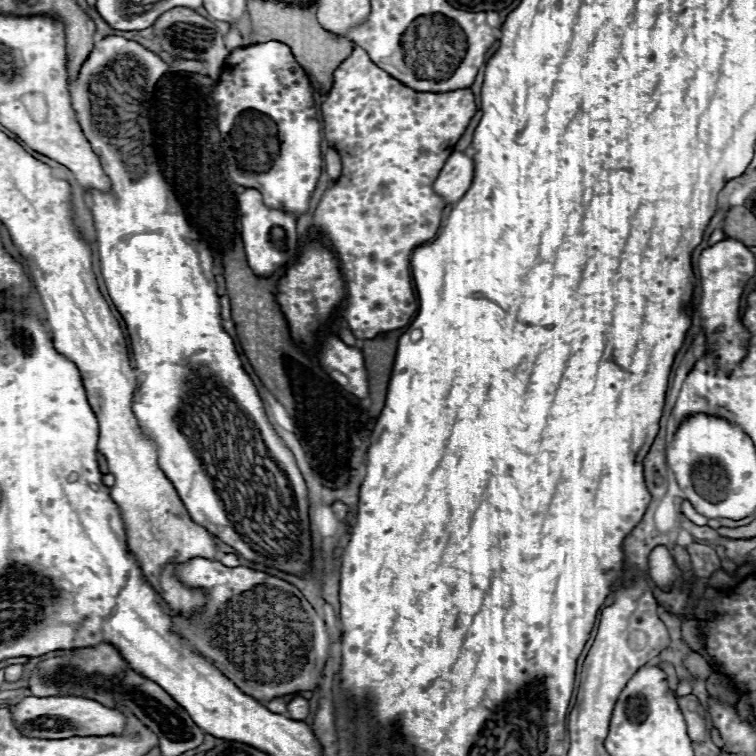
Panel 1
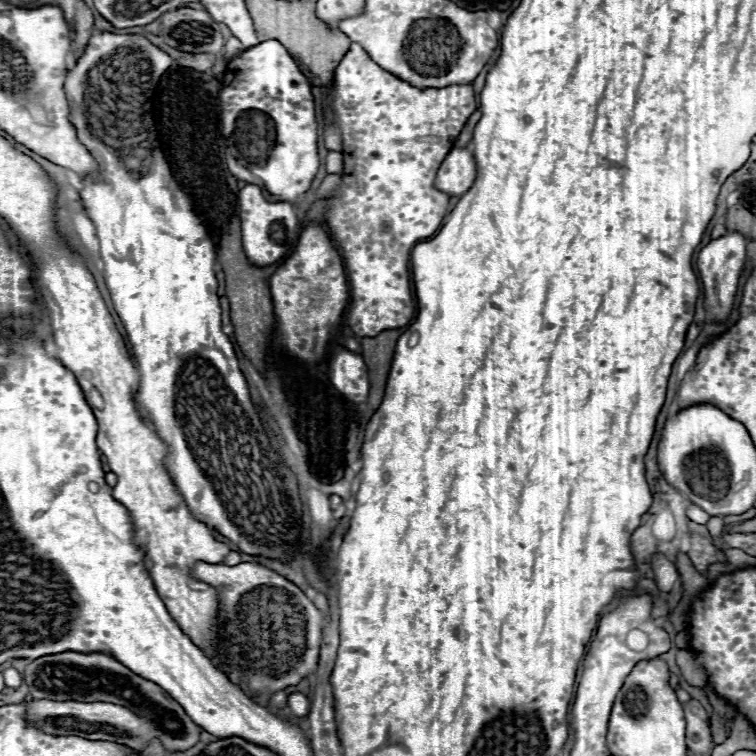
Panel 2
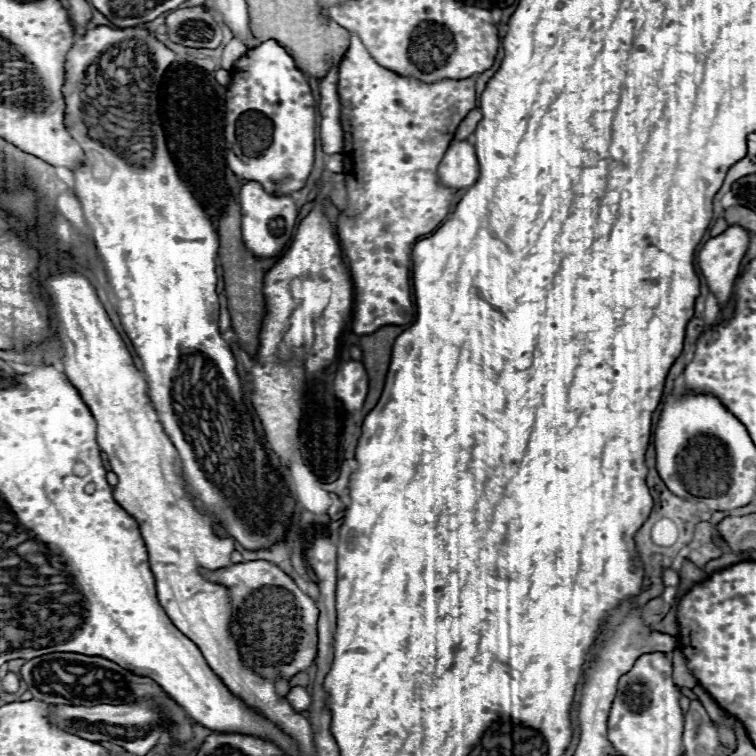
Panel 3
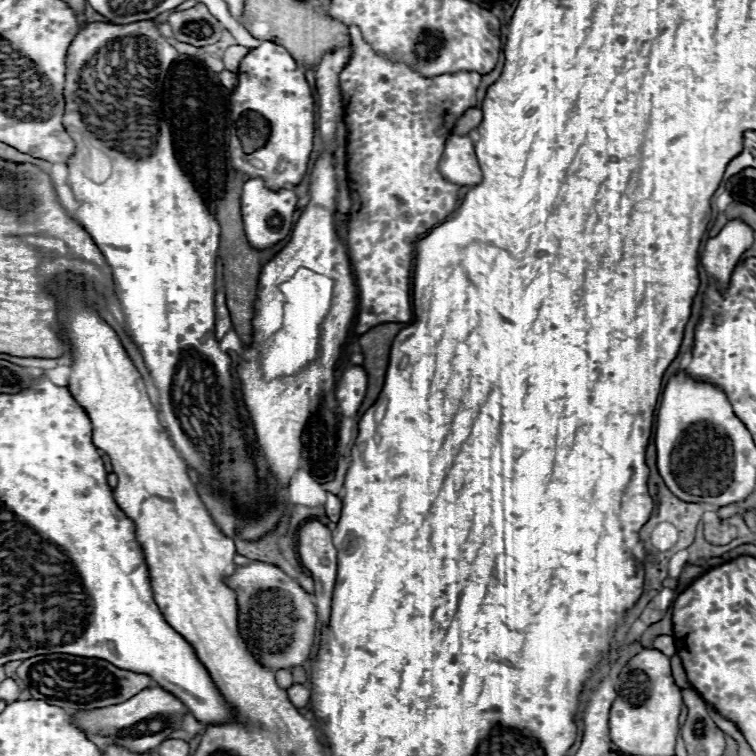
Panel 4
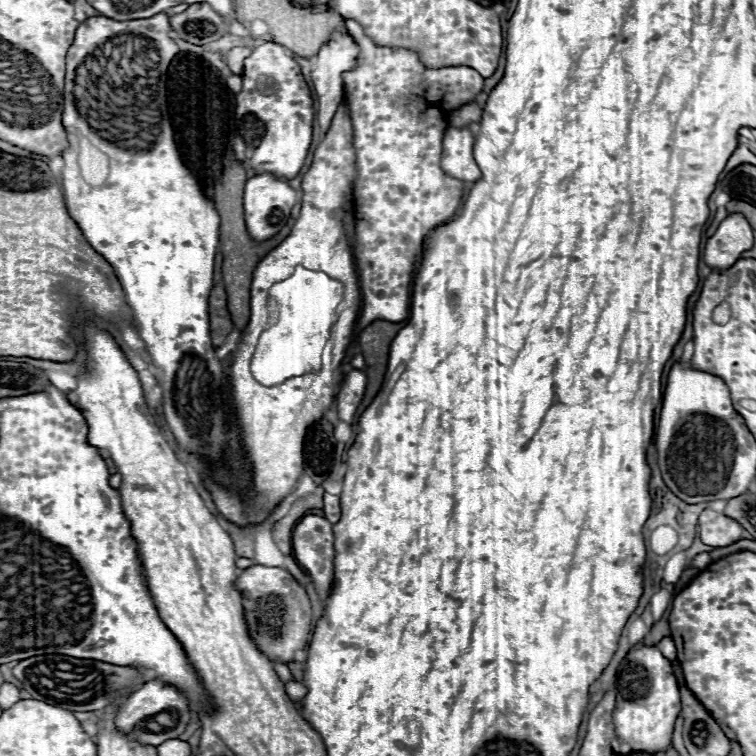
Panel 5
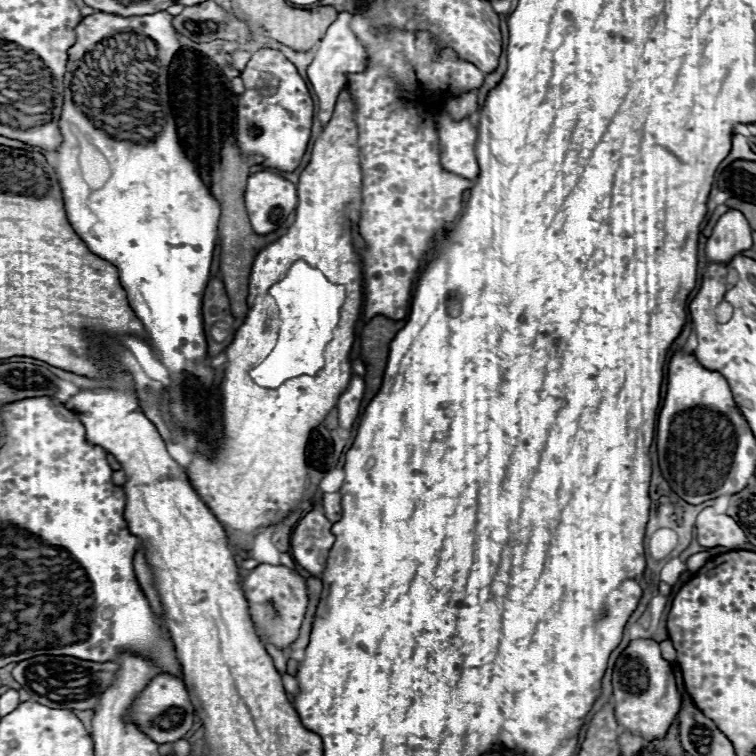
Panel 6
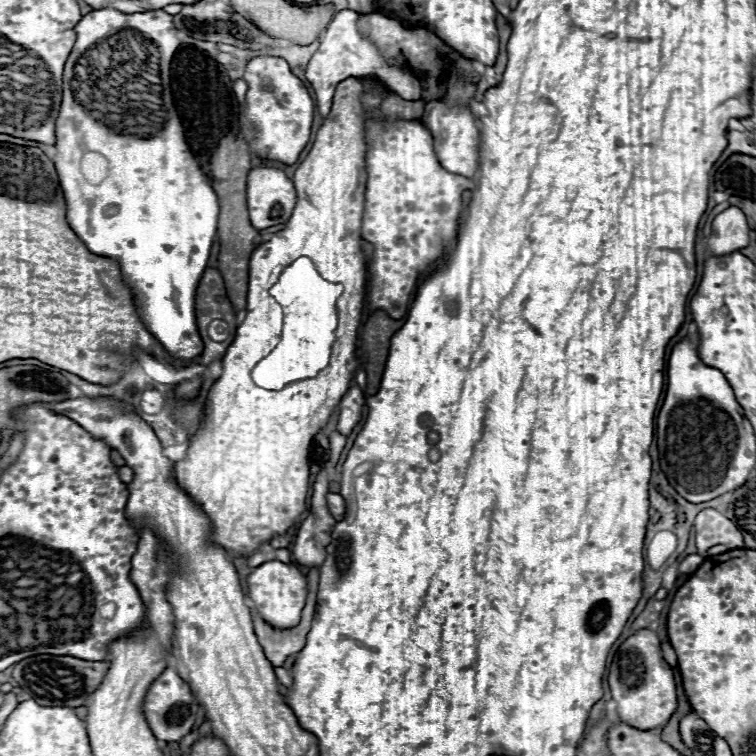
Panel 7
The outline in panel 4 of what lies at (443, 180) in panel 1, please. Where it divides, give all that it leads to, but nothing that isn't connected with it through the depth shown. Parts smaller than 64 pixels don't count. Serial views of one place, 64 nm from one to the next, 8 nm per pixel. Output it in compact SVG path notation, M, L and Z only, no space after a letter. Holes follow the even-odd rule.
M468 134L448 136L444 154L440 158L440 172L446 180L458 186L472 186L480 182L482 174L474 156L474 142L468 138Z

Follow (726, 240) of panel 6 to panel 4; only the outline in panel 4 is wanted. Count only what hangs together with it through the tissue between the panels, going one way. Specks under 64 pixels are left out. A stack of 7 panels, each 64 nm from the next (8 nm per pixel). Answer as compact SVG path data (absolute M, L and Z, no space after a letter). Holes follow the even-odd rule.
M728 220L718 236L708 238L700 262L706 272L716 278L720 288L728 284L734 266L740 262L742 254L752 246L752 234L754 230L742 220Z

